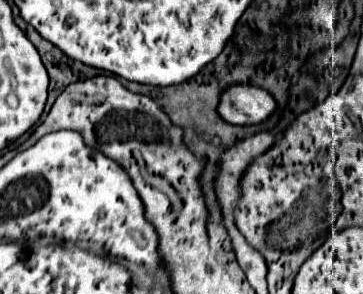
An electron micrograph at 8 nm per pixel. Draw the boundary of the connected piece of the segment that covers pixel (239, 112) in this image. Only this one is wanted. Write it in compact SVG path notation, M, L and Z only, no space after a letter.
M234 84L220 94L216 112L230 124L258 124L266 120L274 108L276 102L266 90L252 84Z

